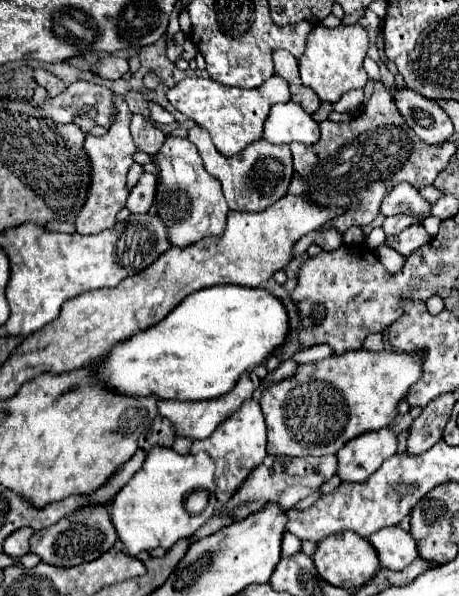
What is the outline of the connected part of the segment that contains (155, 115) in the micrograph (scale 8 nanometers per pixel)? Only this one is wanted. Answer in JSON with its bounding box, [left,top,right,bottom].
[150,104,176,124]

